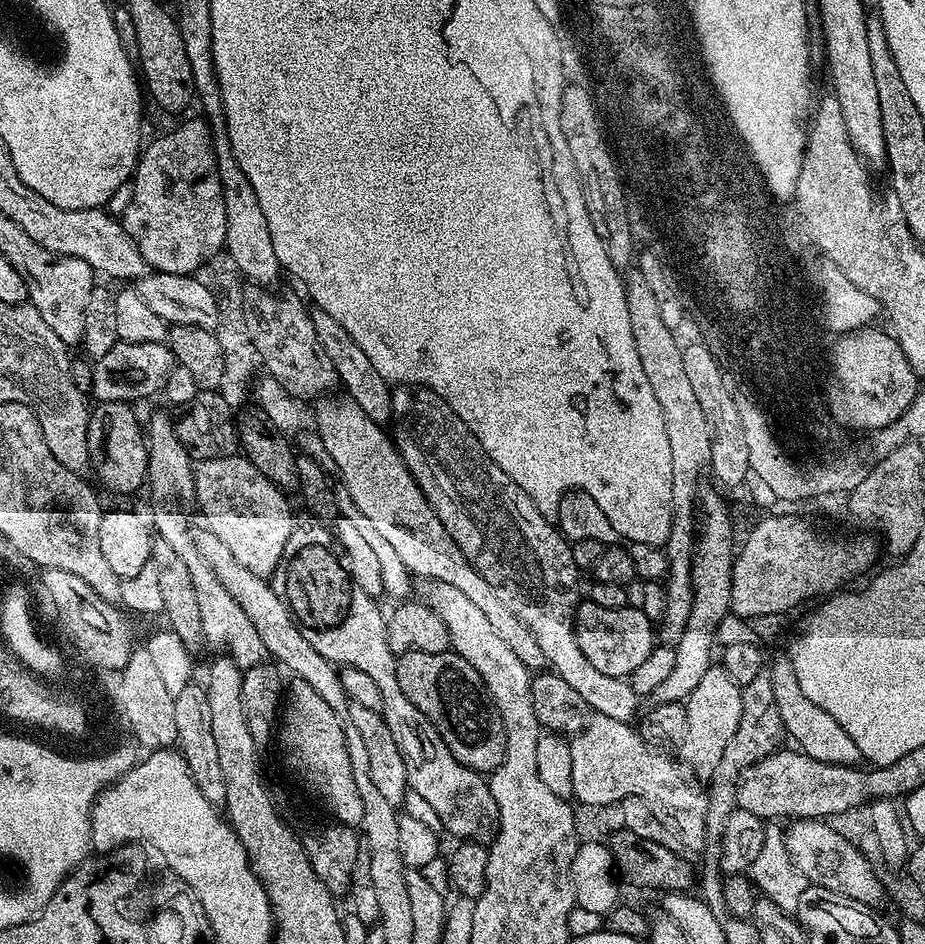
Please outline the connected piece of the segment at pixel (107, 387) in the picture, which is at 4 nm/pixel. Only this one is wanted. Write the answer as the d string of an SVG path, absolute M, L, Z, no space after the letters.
M125 340L119 341L109 352L102 354L92 364L93 388L91 395L99 403L122 402L132 404L136 400L144 400L147 396L159 393L164 387L166 378L170 378L173 368L177 367L177 360L172 355L167 343L138 342L131 344Z

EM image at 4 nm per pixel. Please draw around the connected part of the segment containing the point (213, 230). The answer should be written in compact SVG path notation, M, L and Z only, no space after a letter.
M188 120L173 132L158 137L149 148L147 145L136 161L130 182L134 186L134 198L130 198L130 206L126 206L122 223L126 234L134 238L134 246L138 246L142 258L146 258L149 269L191 276L205 261L222 252L226 238L226 202L222 198L222 182L218 178L216 151L207 120Z

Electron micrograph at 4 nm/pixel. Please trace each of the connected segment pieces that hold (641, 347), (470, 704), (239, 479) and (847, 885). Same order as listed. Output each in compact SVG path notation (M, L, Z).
M632 270L626 276L626 302L630 310L630 330L634 330L634 346L638 346L638 358L642 358L642 370L646 370L646 379L654 390L654 398L658 398L658 406L662 406L662 418L666 422L666 438L670 438L670 470L672 471L672 529L666 545L668 554L668 575L663 585L665 592L665 612L658 621L658 636L665 645L674 646L686 630L686 622L690 618L690 610L694 602L694 590L692 589L692 554L696 550L696 538L698 535L698 489L701 487L700 475L705 474L706 465L710 458L710 446L712 445L712 427L702 414L702 406L698 403L698 396L694 394L690 377L686 375L686 362L684 355L676 352L676 346L672 342L675 332L666 326L662 320L660 301L654 294L654 290L642 278L638 270Z
M451 650L438 654L402 652L396 656L396 673L402 694L430 718L459 764L481 774L490 774L500 765L506 754L506 730L478 670L466 658Z
M243 454L226 458L210 458L195 465L195 503L200 503L203 523L234 553L234 558L254 570L254 574L268 578L286 550L286 542L294 527L289 497L262 470L251 464Z
M793 819L788 824L784 832L784 842L786 850L790 854L790 862L794 862L794 866L798 866L801 874L808 879L809 885L817 888L825 888L834 894L843 896L845 900L851 900L861 906L876 906L880 899L884 900L885 885L882 880L876 877L877 869L872 866L871 862L857 850L850 841L840 833L836 833L832 829L831 823L825 822L823 819Z

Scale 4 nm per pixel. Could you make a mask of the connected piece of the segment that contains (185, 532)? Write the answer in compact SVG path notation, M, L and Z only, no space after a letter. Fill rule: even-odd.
M172 508L169 512L162 513L160 517L155 517L154 530L159 539L170 542L170 546L174 546L174 552L182 558L182 562L186 562L186 567L190 569L190 578L194 581L194 594L198 597L198 610L202 617L204 644L207 647L220 648L216 650L223 650L231 656L232 661L241 670L265 663L269 659L266 645L258 635L258 630L254 630L246 610L242 610L242 606L238 606L238 602L230 598L226 586L222 586L222 582L218 580L218 574L214 574L214 570L206 566L202 554L198 554L193 529L188 529L187 514Z

